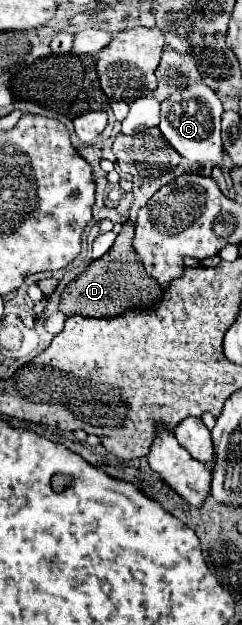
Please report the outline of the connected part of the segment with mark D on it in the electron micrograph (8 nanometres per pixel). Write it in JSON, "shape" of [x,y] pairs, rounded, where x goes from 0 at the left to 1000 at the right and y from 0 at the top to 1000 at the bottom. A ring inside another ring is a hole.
{"shape":[[[517,354],[467,395],[426,411],[368,421],[368,427],[260,462],[244,498],[277,504],[326,501],[360,507],[492,507],[533,494],[616,494],[649,488],[665,466],[649,462],[640,450],[599,437],[541,392],[550,370],[558,370],[550,357]]]}

